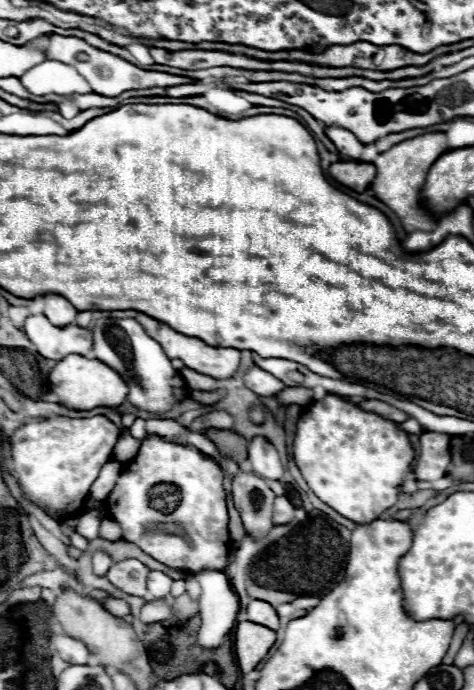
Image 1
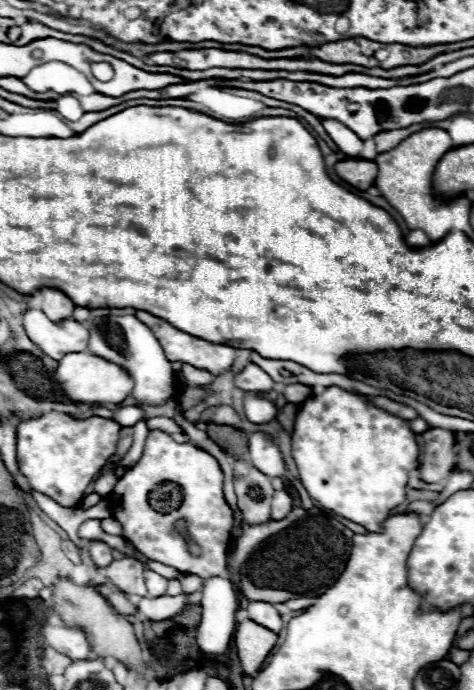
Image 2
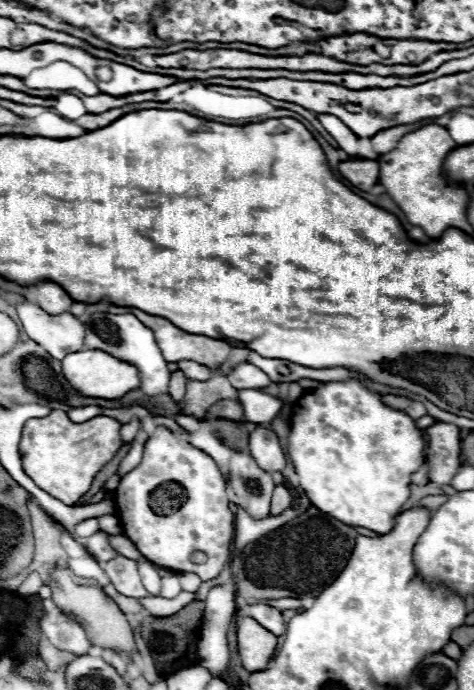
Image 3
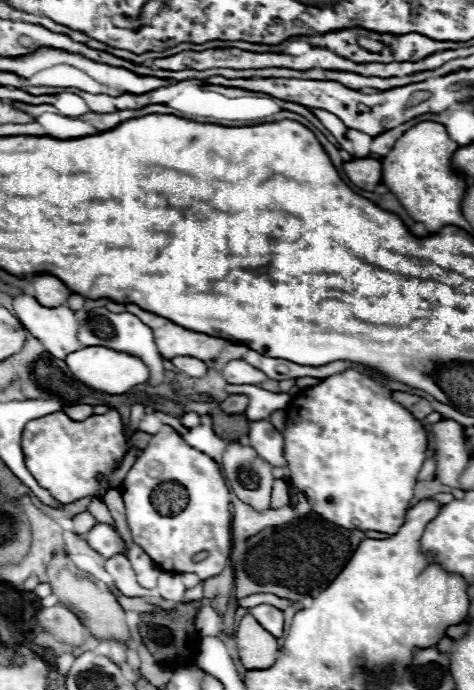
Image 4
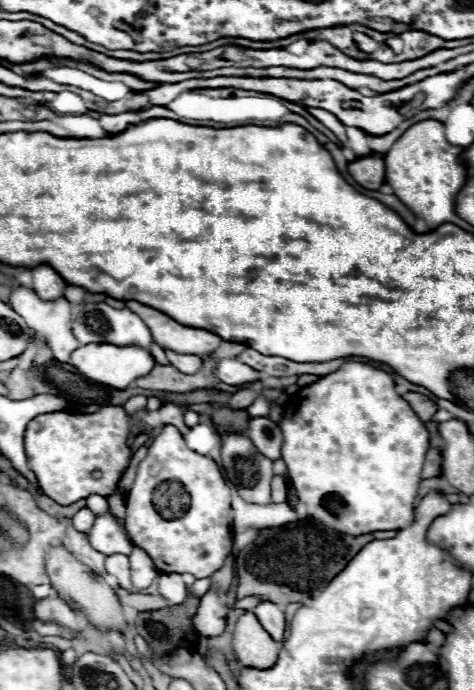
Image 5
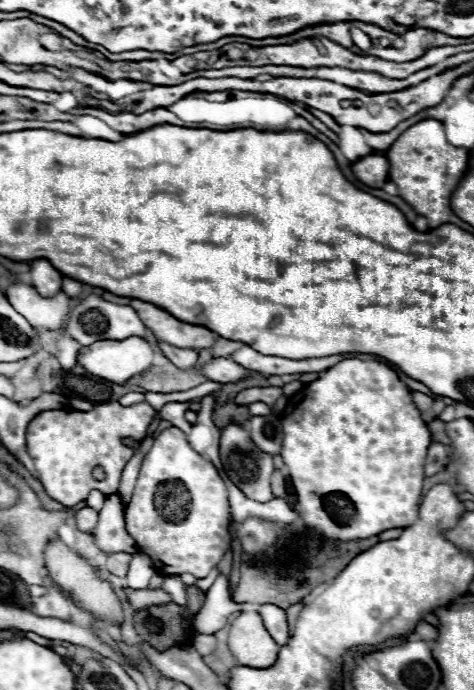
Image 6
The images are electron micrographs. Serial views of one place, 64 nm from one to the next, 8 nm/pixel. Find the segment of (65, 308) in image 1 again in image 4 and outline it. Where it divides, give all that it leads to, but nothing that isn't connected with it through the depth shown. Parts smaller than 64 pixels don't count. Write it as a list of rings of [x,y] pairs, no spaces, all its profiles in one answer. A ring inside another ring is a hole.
[[[38,274],[38,276],[34,276],[34,288],[36,288],[34,298],[42,306],[48,306],[48,308],[66,306],[68,296],[70,296],[70,290],[58,278],[54,278],[50,274]]]

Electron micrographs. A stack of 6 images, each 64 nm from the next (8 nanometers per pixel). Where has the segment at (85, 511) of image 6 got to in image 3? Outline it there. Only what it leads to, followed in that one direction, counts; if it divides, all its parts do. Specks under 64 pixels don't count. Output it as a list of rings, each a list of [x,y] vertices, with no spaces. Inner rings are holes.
[[[88,518],[88,520],[84,520],[84,522],[80,522],[80,524],[76,526],[74,534],[76,534],[78,538],[88,538],[88,536],[96,534],[96,530],[100,530],[100,528],[98,528],[98,520],[96,520],[96,518]]]

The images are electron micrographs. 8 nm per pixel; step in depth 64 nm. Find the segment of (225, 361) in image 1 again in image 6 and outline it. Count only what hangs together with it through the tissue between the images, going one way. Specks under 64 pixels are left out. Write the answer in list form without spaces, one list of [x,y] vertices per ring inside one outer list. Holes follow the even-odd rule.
[[[132,300],[130,306],[140,314],[142,322],[154,332],[154,336],[162,342],[168,342],[170,346],[200,352],[204,348],[210,348],[216,342],[216,334],[212,330],[204,326],[192,326],[180,322],[158,306],[152,306],[142,300]]]

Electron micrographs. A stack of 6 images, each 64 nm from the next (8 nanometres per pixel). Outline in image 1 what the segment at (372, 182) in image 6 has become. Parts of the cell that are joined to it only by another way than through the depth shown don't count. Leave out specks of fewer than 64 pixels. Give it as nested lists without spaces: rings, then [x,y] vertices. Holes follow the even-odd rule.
[[[336,162],[328,168],[328,174],[342,186],[354,192],[364,192],[376,176],[376,168],[366,162]]]

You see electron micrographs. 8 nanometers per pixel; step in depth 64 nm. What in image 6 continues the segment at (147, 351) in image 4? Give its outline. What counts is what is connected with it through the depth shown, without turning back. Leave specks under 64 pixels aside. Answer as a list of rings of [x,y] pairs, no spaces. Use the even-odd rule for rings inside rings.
[[[88,296],[74,308],[66,324],[66,332],[82,346],[90,346],[96,340],[124,340],[130,336],[146,338],[146,326],[140,322],[138,314],[130,306],[118,306],[98,296]]]

